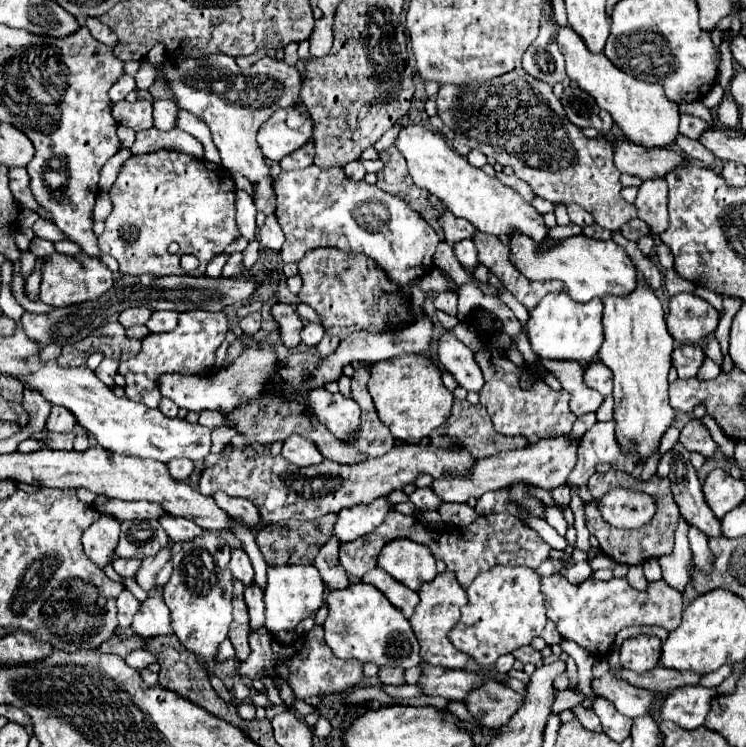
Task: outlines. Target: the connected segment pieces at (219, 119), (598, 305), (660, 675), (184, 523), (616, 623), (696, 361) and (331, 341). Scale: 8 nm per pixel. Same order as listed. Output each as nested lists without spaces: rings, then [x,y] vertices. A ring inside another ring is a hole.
[[[182,54],[178,60],[166,58],[162,64],[142,60],[140,70],[134,76],[138,90],[150,90],[158,76],[168,82],[172,98],[182,110],[188,110],[198,120],[206,122],[220,152],[222,166],[228,172],[240,172],[250,182],[258,182],[254,200],[256,208],[264,214],[272,214],[276,210],[276,194],[272,190],[268,164],[264,162],[262,152],[258,152],[260,148],[256,144],[256,132],[276,110],[302,104],[300,72],[284,60],[272,56],[264,56],[248,70],[240,70],[226,54],[208,54],[208,58],[190,58]]]
[[[552,292],[544,296],[538,306],[530,312],[528,320],[528,336],[532,350],[540,358],[550,360],[578,360],[580,364],[588,364],[602,346],[602,300],[594,298],[586,304],[570,300],[566,292]]]
[[[658,666],[646,674],[634,674],[630,670],[620,668],[620,678],[630,682],[632,686],[646,688],[646,690],[658,690],[658,692],[672,692],[678,686],[686,684],[698,684],[702,674],[694,674],[694,670],[670,670],[666,666]]]
[[[164,516],[164,518],[160,518],[160,524],[172,542],[190,542],[192,538],[202,534],[202,530],[198,530],[198,526],[194,526],[194,522],[186,520],[186,518]]]
[[[552,574],[552,576],[544,576],[542,578],[542,594],[544,594],[544,602],[546,602],[546,616],[556,624],[560,636],[564,640],[572,640],[576,642],[580,648],[588,650],[592,656],[602,658],[608,654],[614,636],[618,630],[630,626],[630,624],[648,624],[648,626],[662,626],[668,632],[676,630],[676,626],[680,624],[680,616],[682,616],[682,594],[676,592],[674,588],[666,586],[666,582],[658,580],[658,582],[648,582],[646,590],[634,590],[626,578],[612,578],[608,582],[604,580],[584,580],[582,584],[570,584],[564,576],[560,574]]]
[[[680,346],[672,352],[672,364],[678,370],[678,378],[694,378],[704,360],[706,354],[700,346]]]
[[[324,334],[324,338],[322,338],[322,342],[318,342],[318,346],[316,346],[316,352],[324,358],[324,356],[328,356],[328,354],[332,354],[336,348],[338,348],[338,338],[334,338],[334,336],[330,336],[330,334]]]

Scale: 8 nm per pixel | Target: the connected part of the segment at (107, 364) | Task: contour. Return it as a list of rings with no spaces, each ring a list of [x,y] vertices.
[[[110,358],[102,360],[102,364],[96,368],[96,376],[98,376],[108,388],[114,388],[114,386],[116,386],[116,384],[114,384],[116,372],[118,372],[118,362],[116,362],[116,360],[110,360]]]

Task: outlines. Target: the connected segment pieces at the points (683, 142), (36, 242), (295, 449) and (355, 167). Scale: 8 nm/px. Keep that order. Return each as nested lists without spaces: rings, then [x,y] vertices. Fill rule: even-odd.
[[[680,134],[678,140],[676,140],[676,146],[678,146],[684,154],[688,154],[688,156],[692,156],[692,158],[708,164],[708,166],[714,166],[714,162],[716,162],[714,156],[712,156],[704,146],[700,146],[698,140],[692,140],[692,138],[686,138],[686,136]]]
[[[34,237],[32,240],[32,253],[37,258],[46,258],[55,253],[56,250],[52,242]]]
[[[296,434],[286,438],[286,442],[282,446],[282,456],[296,466],[314,466],[324,460],[322,454],[318,452],[318,448],[314,446],[314,442],[310,442],[308,438],[296,436]]]
[[[354,160],[354,162],[348,162],[348,164],[344,166],[344,174],[356,182],[356,180],[362,180],[362,178],[364,178],[366,170],[364,170],[364,166],[362,166],[358,160]]]

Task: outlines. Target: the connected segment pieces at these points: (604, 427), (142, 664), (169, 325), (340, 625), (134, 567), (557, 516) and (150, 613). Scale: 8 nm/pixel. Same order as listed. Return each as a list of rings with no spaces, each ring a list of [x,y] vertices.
[[[614,420],[608,422],[596,422],[584,436],[578,448],[578,464],[568,476],[568,486],[578,486],[580,488],[580,498],[584,500],[590,496],[586,492],[586,482],[588,478],[596,472],[598,464],[608,462],[614,470],[622,472],[632,472],[636,468],[634,458],[630,454],[622,454],[618,450],[618,438],[614,434]]]
[[[134,650],[132,654],[126,656],[126,664],[136,668],[136,670],[142,670],[142,668],[146,668],[152,662],[156,662],[156,658],[154,658],[154,654],[150,654],[146,650]]]
[[[170,310],[154,312],[152,318],[148,320],[146,328],[150,332],[168,332],[168,330],[174,330],[176,328],[176,322],[178,322],[178,314],[180,312],[170,312]]]
[[[356,582],[342,590],[332,590],[326,598],[330,614],[324,622],[324,638],[338,658],[356,658],[360,662],[374,662],[376,666],[400,666],[404,670],[418,666],[418,640],[410,622],[388,602],[388,598],[370,584]]]
[[[116,558],[114,560],[114,570],[120,574],[120,576],[134,576],[140,568],[140,560],[132,560],[132,558]]]
[[[546,508],[546,522],[560,534],[560,536],[564,536],[566,534],[566,528],[568,528],[568,524],[566,524],[566,520],[562,518],[562,514],[556,510],[556,508]]]
[[[154,586],[154,590],[148,590],[146,594],[146,600],[140,604],[140,610],[132,622],[134,632],[144,638],[170,634],[170,612],[162,600],[162,588]]]

